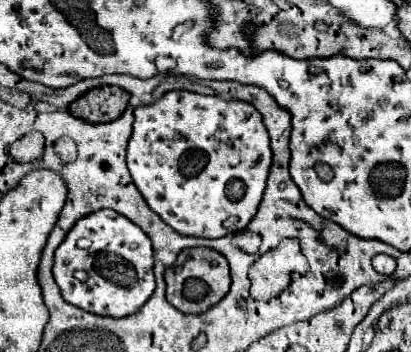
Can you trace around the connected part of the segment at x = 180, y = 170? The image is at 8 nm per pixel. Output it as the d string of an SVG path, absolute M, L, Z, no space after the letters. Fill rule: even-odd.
M188 90L166 92L158 102L134 110L134 132L128 142L128 168L148 206L178 234L222 238L240 232L254 218L270 170L270 140L260 112L242 100L224 100Z

